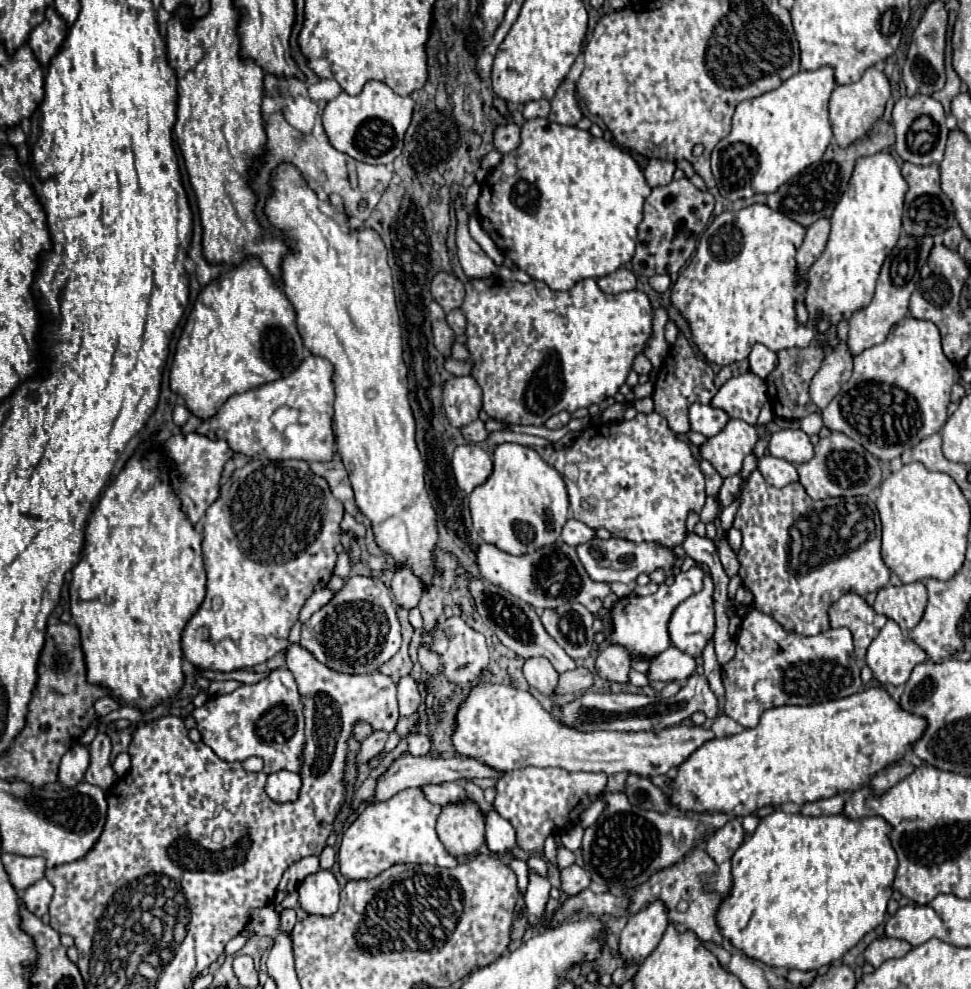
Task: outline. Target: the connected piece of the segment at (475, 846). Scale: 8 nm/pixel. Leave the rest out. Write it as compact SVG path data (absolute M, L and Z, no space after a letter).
M473 798L445 804L437 818L437 834L457 858L475 854L485 840L485 818Z

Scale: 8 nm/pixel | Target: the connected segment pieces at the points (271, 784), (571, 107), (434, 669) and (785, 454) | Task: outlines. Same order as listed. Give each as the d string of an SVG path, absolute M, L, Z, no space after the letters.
M279 770L267 776L267 784L265 784L265 792L271 800L277 802L289 802L297 798L297 792L301 788L301 778L295 772L289 770Z
M563 82L553 100L551 100L551 114L549 114L551 122L557 124L565 124L565 126L575 126L581 120L581 110L575 98L575 84L573 82Z
M427 646L419 648L419 664L423 666L423 670L429 674L429 678L433 680L441 668L441 662L439 662L439 656L437 654L431 654Z
M779 430L769 440L769 454L783 458L791 464L803 464L805 460L813 458L813 446L809 442L809 436L801 430Z

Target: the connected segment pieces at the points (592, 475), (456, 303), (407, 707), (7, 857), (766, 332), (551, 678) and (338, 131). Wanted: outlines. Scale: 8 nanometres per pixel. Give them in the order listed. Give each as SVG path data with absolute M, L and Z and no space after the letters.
M657 412L637 414L633 420L613 424L591 424L577 436L573 446L557 452L545 452L543 458L559 474L563 474L567 464L577 466L577 478L565 478L569 508L575 520L585 522L589 528L607 528L611 534L631 542L659 542L667 548L679 548L687 532L687 514L691 510L701 512L707 498L705 478L699 470L699 462L691 454L689 444L669 432L665 418Z
M437 272L431 280L431 294L433 300L439 302L445 312L451 312L461 306L465 298L465 288L457 276L447 272Z
M411 674L401 676L401 680L397 682L397 702L401 716L413 716L423 704L423 696L419 694L417 682Z
M3 854L1 856L5 872L9 874L9 880L17 892L23 892L31 884L43 878L45 874L45 860L41 856L19 856L19 854Z
M751 204L739 212L725 210L705 228L695 256L671 286L671 304L687 320L693 342L709 362L727 366L745 360L757 342L773 352L791 346L805 348L811 344L815 332L807 326L797 326L795 320L795 294L805 290L805 284L795 286L795 250L801 246L803 238L805 228L801 228L801 224L771 210L767 204Z
M533 656L533 658L527 658L525 664L523 664L523 676L525 680L529 682L531 688L539 690L541 694L547 694L547 696L553 696L553 688L557 686L557 672L555 668L551 666L551 662L543 656Z
M369 80L361 94L349 96L341 92L337 98L327 102L323 110L323 128L329 142L339 152L367 164L391 164L401 154L403 134L411 124L413 106L415 102L409 96L399 96L387 84Z

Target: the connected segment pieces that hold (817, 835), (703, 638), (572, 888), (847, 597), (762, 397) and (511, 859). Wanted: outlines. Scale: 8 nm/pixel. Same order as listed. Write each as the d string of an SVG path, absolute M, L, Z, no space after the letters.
M777 810L761 818L755 834L731 858L733 886L721 900L715 920L721 934L745 956L773 968L817 970L845 956L867 932L879 926L893 894L897 858L889 844L889 826L879 816L845 820L843 816L801 816Z
M705 576L703 590L685 598L669 620L671 644L689 656L701 656L703 648L715 634L713 580Z
M573 864L573 866L561 870L561 890L569 896L581 892L581 888L587 888L589 884L591 884L589 874L581 866Z
M849 592L831 604L829 622L831 626L845 626L851 630L855 642L853 658L855 662L861 662L865 658L865 648L869 648L873 636L885 626L887 618L867 606L865 598Z
M747 372L727 380L711 398L709 404L713 408L721 408L723 412L727 412L729 418L739 418L745 420L747 424L757 424L757 416L765 400L767 400L765 380Z
M509 854L509 856L507 856L507 862L511 864L511 868L513 868L513 870L515 870L515 874L517 874L517 880L519 880L519 890L521 890L521 894L525 894L525 890L527 890L527 884L529 884L529 868L527 868L525 860L517 858L515 854Z

